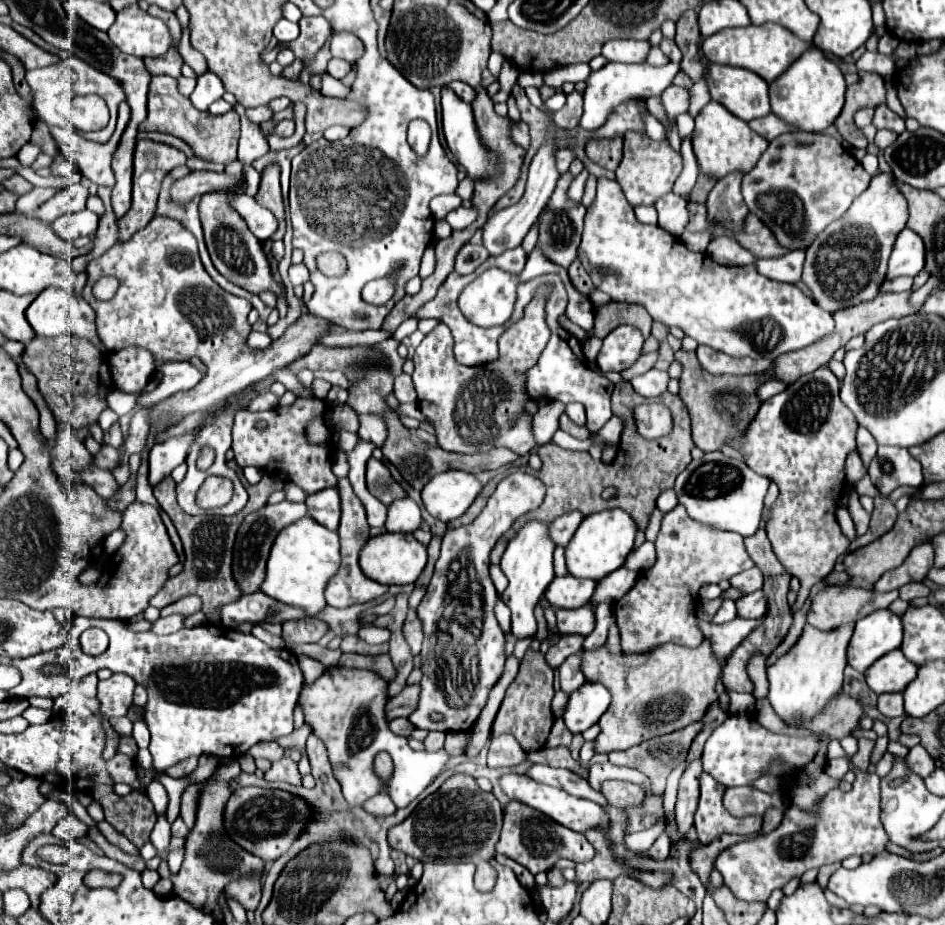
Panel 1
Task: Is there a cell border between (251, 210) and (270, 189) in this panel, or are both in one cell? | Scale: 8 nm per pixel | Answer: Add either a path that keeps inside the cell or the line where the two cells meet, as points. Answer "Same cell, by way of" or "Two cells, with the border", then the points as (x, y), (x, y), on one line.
Two cells, with the border (256, 198), (257, 203), (269, 209), (278, 220), (277, 231), (275, 231), (270, 239), (262, 242)

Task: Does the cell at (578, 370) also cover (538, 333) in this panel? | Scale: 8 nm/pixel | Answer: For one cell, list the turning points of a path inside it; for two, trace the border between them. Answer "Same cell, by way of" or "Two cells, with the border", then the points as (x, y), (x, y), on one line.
Two cells, with the border (535, 365), (540, 362), (540, 356), (545, 353), (551, 336), (544, 316), (545, 303), (553, 288)

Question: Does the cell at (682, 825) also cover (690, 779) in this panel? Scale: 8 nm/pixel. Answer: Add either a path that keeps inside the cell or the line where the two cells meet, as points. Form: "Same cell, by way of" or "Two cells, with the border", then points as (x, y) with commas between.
Same cell, by way of (685, 802)

